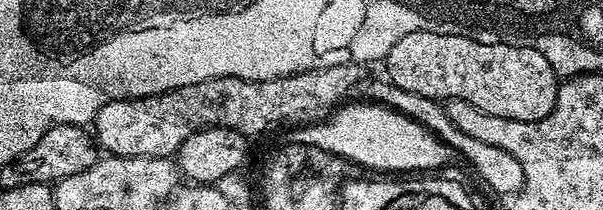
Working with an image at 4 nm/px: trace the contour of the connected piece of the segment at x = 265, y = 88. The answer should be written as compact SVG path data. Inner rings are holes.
M352 62L325 66L282 76L276 80L242 80L215 76L193 86L174 88L160 96L142 96L136 100L110 100L97 110L93 136L98 147L112 156L174 157L181 142L202 128L232 128L248 138L259 136L286 120L318 122L327 119L354 93L355 83L365 72Z

